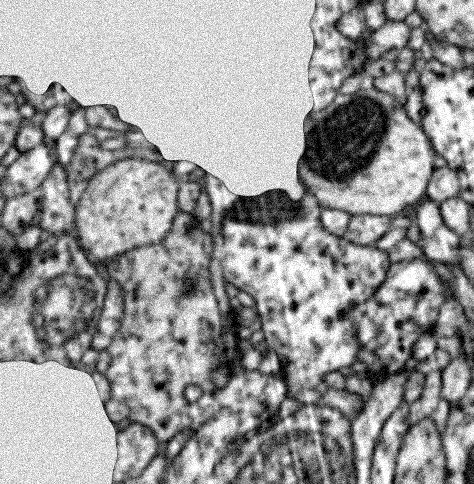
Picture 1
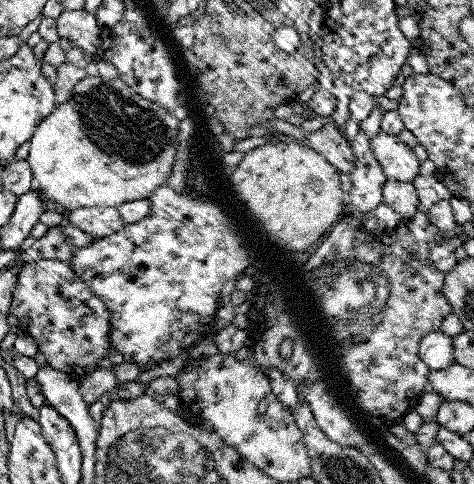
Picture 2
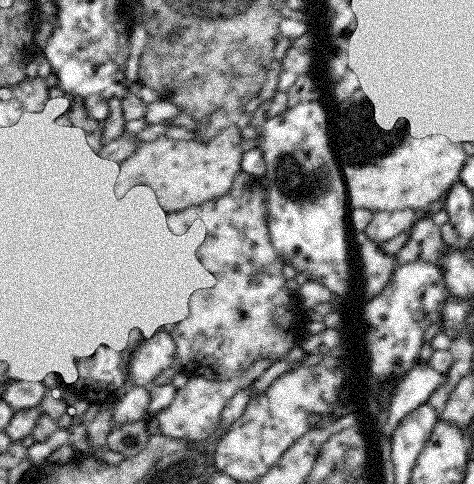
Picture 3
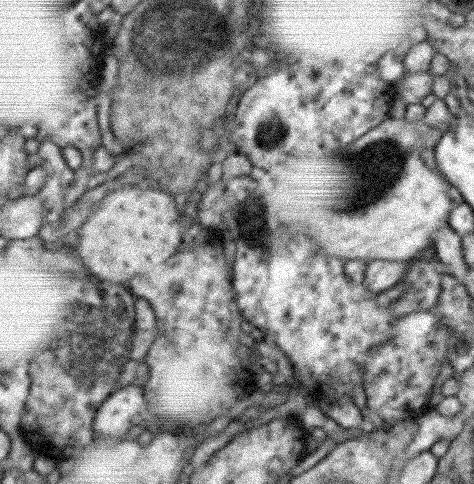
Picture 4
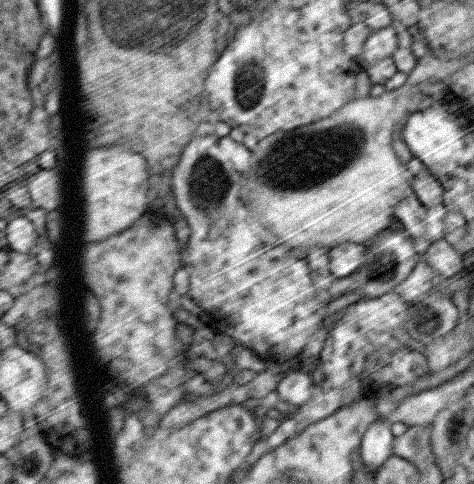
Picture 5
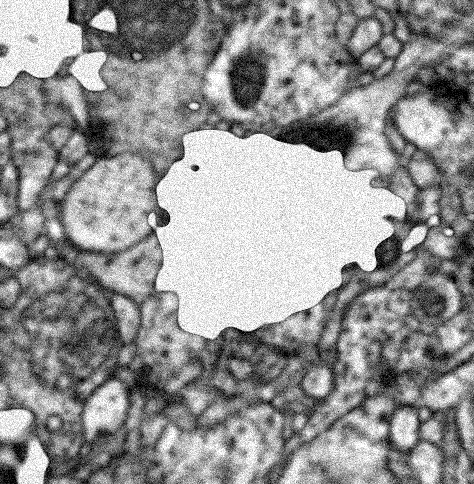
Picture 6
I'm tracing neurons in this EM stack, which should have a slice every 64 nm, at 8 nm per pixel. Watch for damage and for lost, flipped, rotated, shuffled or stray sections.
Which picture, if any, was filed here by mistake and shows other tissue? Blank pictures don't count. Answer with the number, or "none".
none

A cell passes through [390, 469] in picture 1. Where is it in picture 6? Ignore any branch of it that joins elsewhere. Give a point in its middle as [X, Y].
[405, 423]

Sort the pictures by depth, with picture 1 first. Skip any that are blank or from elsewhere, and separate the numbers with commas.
1, 2, 3, 4, 5, 6

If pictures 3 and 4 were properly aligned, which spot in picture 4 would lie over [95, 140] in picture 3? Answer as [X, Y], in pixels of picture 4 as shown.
[70, 190]

